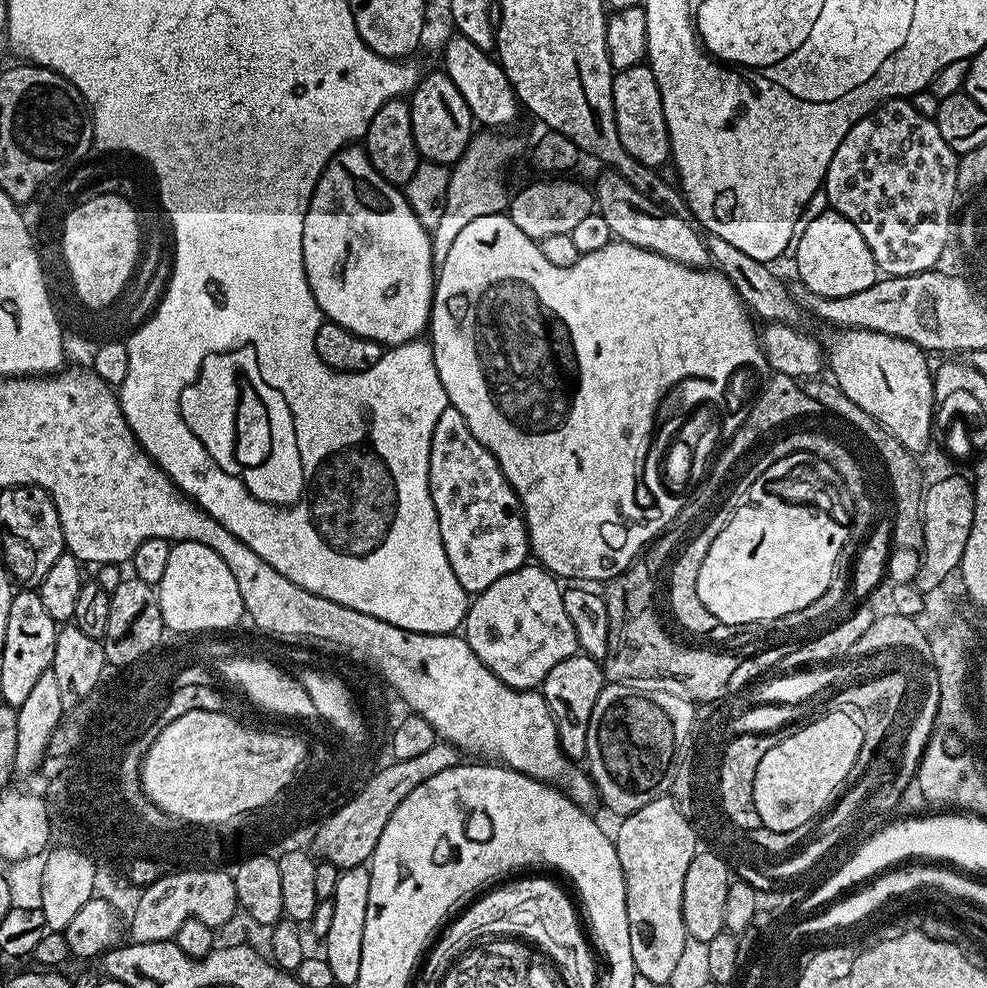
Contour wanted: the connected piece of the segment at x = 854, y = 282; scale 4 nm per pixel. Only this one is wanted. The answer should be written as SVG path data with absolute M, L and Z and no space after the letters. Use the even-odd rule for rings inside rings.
M824 210L821 216L806 224L794 244L796 272L803 287L819 296L845 296L858 294L858 290L866 290L876 283L878 269L874 254L870 254L870 246L866 246L866 238L858 234L858 226L854 226L854 222L836 212Z

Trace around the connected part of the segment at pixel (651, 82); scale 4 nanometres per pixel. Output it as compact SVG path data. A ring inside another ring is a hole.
M647 63L634 66L630 70L615 73L612 78L614 98L614 118L618 126L618 138L626 146L629 154L647 168L659 169L660 164L669 163L672 151L666 130L666 118L662 110L662 98L658 82Z

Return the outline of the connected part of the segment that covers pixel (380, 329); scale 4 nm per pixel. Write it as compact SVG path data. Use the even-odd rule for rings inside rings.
M349 146L342 149L338 154L334 154L334 158L330 158L326 170L322 170L322 174L318 178L318 186L310 198L306 222L302 226L302 258L306 266L306 278L310 282L310 290L318 302L321 313L331 323L342 326L362 338L377 340L379 344L385 346L406 346L411 340L425 335L432 314L432 297L436 294L437 273L434 271L432 263L432 238L429 229L424 228L422 222L418 222L403 191L397 185L386 182L386 178L382 178L382 174L378 174L378 170L374 170L363 147Z

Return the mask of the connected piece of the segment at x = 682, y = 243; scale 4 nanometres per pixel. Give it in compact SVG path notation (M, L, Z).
M608 170L605 173L594 184L594 204L602 218L606 218L615 239L625 240L628 244L645 248L654 254L662 254L662 258L670 258L691 268L709 267L710 257L705 237L683 215L669 212L658 202L642 194L642 190L634 190L634 186L617 172Z

